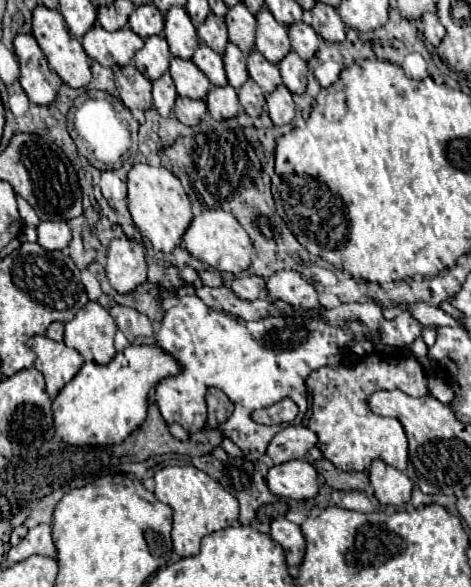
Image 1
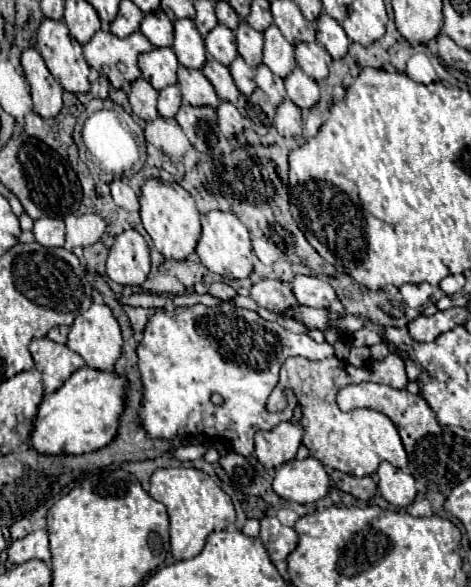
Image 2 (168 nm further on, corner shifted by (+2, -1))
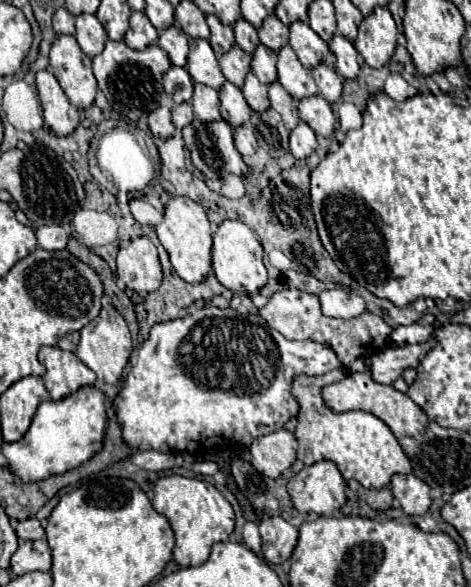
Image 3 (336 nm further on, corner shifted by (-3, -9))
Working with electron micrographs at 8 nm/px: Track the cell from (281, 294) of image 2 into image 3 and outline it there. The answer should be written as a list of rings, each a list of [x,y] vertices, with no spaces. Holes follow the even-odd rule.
[[[279,290],[271,296],[269,304],[263,306],[259,310],[259,314],[265,318],[265,322],[279,330],[287,340],[313,340],[313,342],[321,342],[321,344],[329,344],[337,358],[341,360],[343,366],[349,366],[351,362],[355,362],[361,354],[367,352],[369,344],[377,342],[377,350],[383,348],[385,344],[389,344],[389,336],[393,332],[393,328],[389,324],[385,324],[385,320],[377,314],[365,312],[357,318],[349,318],[349,320],[341,320],[341,318],[329,318],[321,312],[321,304],[319,298],[315,294],[303,292],[303,290]]]

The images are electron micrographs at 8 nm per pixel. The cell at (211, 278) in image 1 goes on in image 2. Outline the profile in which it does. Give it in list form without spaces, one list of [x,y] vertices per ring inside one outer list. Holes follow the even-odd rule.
[[[212,282],[208,292],[210,292],[212,296],[216,296],[216,298],[222,298],[222,300],[230,300],[230,298],[236,296],[236,290],[230,288],[230,286],[224,284],[224,282]]]

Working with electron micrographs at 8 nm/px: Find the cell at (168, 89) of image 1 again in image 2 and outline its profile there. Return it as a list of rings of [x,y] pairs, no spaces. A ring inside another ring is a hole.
[[[176,84],[166,86],[164,90],[158,92],[158,114],[162,118],[174,118],[178,108],[180,108],[180,88]]]

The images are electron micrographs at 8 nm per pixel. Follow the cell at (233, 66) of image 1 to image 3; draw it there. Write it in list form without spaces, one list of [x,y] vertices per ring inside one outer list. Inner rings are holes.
[[[249,72],[245,78],[245,86],[243,86],[243,96],[247,100],[247,104],[255,110],[255,112],[265,112],[269,108],[269,96],[267,96],[267,86],[259,82],[259,78]]]

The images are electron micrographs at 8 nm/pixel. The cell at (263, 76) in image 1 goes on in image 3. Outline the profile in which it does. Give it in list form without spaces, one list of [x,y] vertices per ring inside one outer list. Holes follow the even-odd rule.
[[[279,84],[269,86],[269,98],[271,98],[271,108],[277,110],[283,118],[283,124],[287,130],[293,130],[299,124],[299,112],[297,112],[297,100],[289,96],[289,92]]]

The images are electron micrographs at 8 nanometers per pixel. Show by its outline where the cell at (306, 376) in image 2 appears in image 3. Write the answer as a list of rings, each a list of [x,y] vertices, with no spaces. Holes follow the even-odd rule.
[[[343,368],[327,372],[325,376],[297,376],[293,380],[293,396],[301,404],[301,412],[297,416],[297,428],[293,432],[299,442],[297,460],[309,466],[309,452],[311,452],[315,462],[319,460],[335,462],[345,480],[355,478],[365,488],[385,488],[389,486],[393,474],[409,474],[411,462],[401,450],[389,426],[381,422],[377,416],[367,412],[335,414],[331,408],[325,406],[321,398],[321,388],[341,378],[345,378]]]

